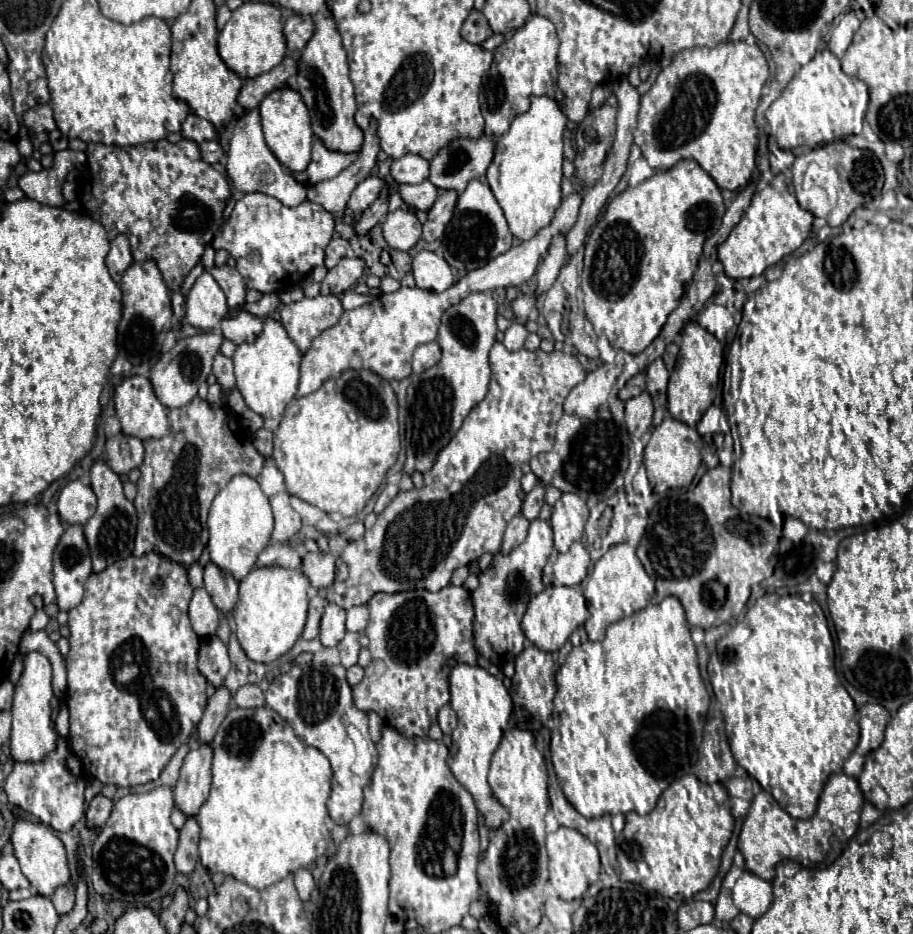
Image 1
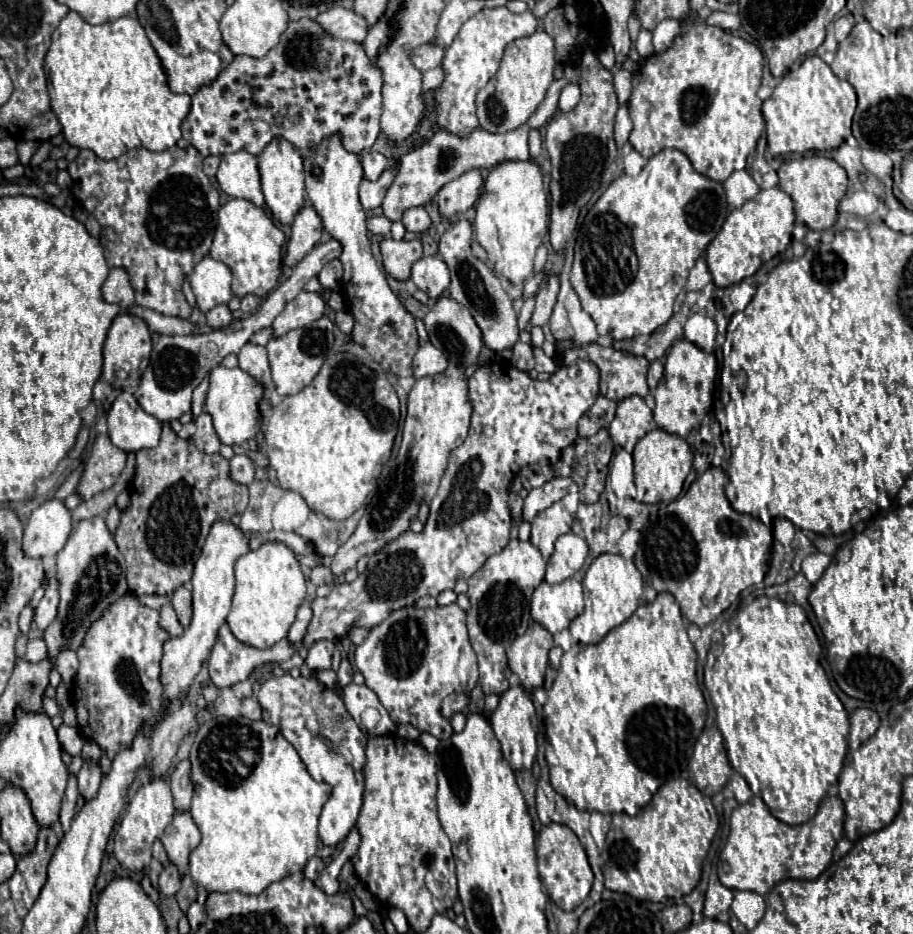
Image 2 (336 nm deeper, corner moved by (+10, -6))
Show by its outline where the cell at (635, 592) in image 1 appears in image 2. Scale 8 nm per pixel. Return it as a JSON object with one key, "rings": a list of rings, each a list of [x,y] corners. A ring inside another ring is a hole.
{"rings":[[[603,553],[589,565],[583,577],[583,595],[585,595],[585,611],[571,621],[569,631],[573,643],[589,645],[599,643],[611,629],[621,625],[625,619],[633,615],[643,595],[643,577],[637,571],[631,559],[623,559],[621,555]]]}

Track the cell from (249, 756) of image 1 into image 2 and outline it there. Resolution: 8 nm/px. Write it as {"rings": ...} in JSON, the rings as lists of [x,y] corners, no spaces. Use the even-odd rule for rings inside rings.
{"rings":[[[221,717],[209,719],[199,727],[189,759],[193,765],[191,779],[195,785],[189,811],[201,831],[201,843],[193,849],[189,861],[189,871],[197,885],[207,891],[259,895],[271,883],[303,871],[305,863],[317,853],[317,821],[331,795],[331,787],[327,783],[317,783],[307,773],[301,757],[277,727],[247,717],[231,721]]]}

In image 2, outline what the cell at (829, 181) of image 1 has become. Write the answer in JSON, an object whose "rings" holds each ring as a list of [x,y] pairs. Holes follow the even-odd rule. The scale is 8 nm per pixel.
{"rings":[[[811,155],[785,161],[777,173],[779,173],[779,187],[793,199],[797,223],[807,225],[813,231],[821,231],[829,229],[837,221],[837,205],[845,197],[849,181],[845,169],[837,161],[821,155]]]}

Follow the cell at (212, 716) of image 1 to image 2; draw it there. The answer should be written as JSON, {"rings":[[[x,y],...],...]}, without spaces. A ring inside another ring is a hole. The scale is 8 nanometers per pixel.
{"rings":[[[183,759],[175,765],[175,771],[169,777],[171,793],[175,801],[175,809],[187,811],[191,797],[193,797],[193,783],[191,783],[191,763],[189,759]]]}

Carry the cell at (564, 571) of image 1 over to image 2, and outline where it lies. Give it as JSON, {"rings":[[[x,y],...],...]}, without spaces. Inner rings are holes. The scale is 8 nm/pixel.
{"rings":[[[565,533],[555,543],[555,553],[549,557],[545,581],[547,583],[561,583],[573,577],[585,563],[587,557],[587,543],[583,537],[575,533]]]}

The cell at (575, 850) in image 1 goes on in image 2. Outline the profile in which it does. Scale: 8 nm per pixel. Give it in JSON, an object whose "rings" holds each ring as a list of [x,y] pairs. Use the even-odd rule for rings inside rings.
{"rings":[[[559,823],[545,825],[539,831],[537,837],[537,865],[539,865],[539,877],[549,893],[551,901],[563,909],[563,911],[573,911],[591,891],[593,885],[593,871],[589,867],[585,849],[581,847],[577,835],[567,827]]]}

